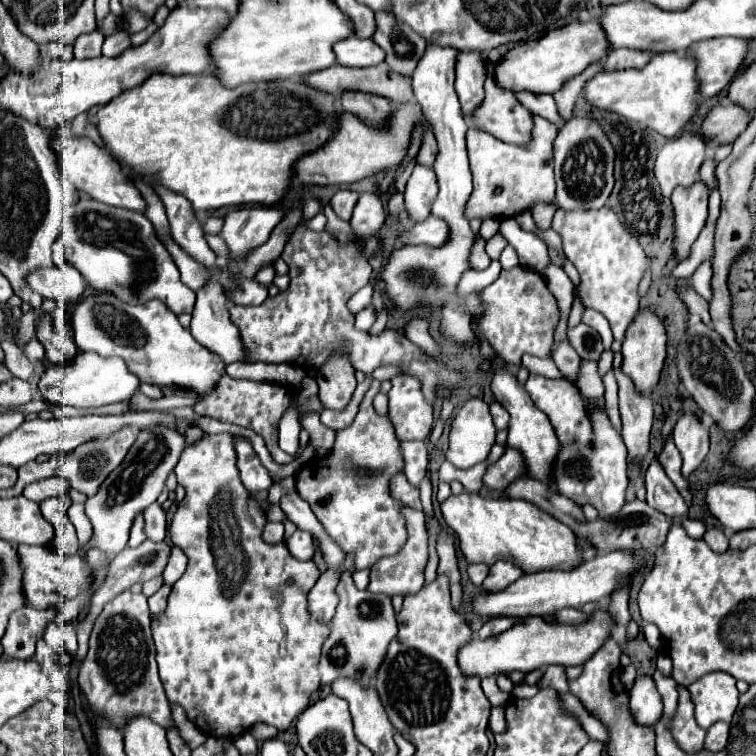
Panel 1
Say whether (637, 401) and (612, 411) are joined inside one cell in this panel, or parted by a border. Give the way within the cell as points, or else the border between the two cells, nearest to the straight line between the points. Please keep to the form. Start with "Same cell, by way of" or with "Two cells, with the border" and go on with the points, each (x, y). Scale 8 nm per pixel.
Two cells, with the border (612, 371), (614, 372), (615, 380), (618, 384), (618, 407), (620, 410), (621, 420), (623, 423), (623, 429), (621, 433)

